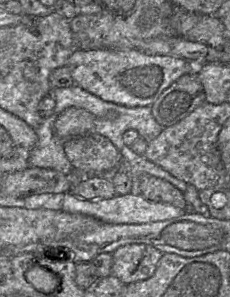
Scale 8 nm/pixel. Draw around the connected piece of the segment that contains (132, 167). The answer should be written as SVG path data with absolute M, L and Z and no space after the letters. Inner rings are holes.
M126 146L121 150L121 153L124 158L116 170L125 170L132 177L133 184L130 194L135 196L140 195L139 176L142 174L149 174L163 179L182 192L186 190L188 185L186 182L173 177L163 168L146 159L144 155L137 155Z

